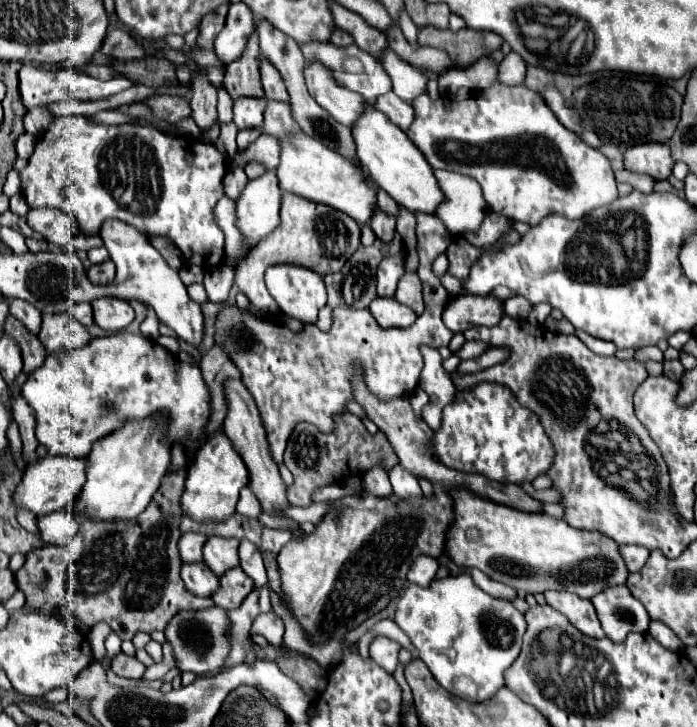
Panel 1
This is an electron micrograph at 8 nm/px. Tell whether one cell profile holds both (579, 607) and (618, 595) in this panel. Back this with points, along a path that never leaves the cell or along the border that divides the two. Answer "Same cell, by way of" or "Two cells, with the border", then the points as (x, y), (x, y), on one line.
Two cells, with the border (591, 599), (591, 602), (593, 603), (595, 610), (597, 611), (599, 622), (601, 623), (603, 630), (605, 631), (606, 637)

